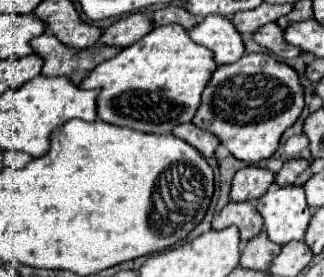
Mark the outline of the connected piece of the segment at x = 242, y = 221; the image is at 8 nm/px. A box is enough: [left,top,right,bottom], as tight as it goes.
[212,202,262,242]

